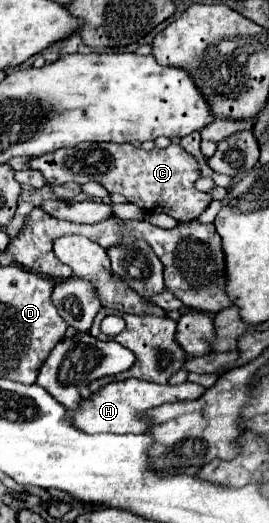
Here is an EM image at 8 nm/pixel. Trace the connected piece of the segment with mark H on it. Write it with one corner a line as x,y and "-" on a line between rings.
130,378
124,382
112,382
94,392
90,400
82,400
80,410
72,410
70,416
74,420
74,426
88,432
114,432
114,434
144,434
150,430
152,420
146,416
148,410
162,406
166,402
182,402
182,400
198,400
206,392
204,386
194,384
194,382
184,382
178,386
172,384
154,384
138,378

